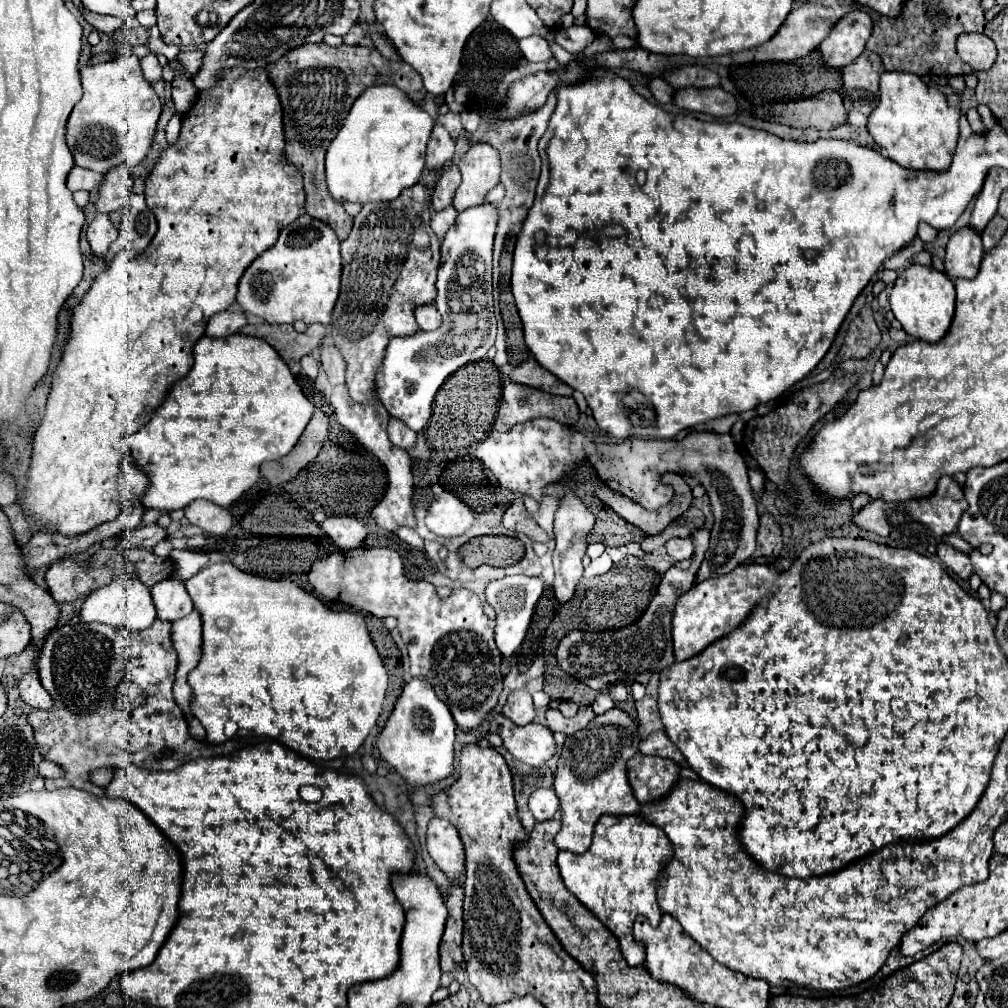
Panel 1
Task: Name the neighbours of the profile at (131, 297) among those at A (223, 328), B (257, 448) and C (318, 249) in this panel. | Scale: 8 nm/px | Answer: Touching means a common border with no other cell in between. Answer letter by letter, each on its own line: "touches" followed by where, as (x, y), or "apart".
A: touches (211, 318)
B: touches (179, 378)
C: touches (263, 251)

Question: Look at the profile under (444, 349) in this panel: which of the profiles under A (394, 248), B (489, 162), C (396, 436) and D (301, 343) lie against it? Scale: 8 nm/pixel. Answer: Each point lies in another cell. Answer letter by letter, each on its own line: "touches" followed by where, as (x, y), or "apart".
A: touches (384, 355)
B: touches (471, 206)
C: touches (405, 424)
D: apart

